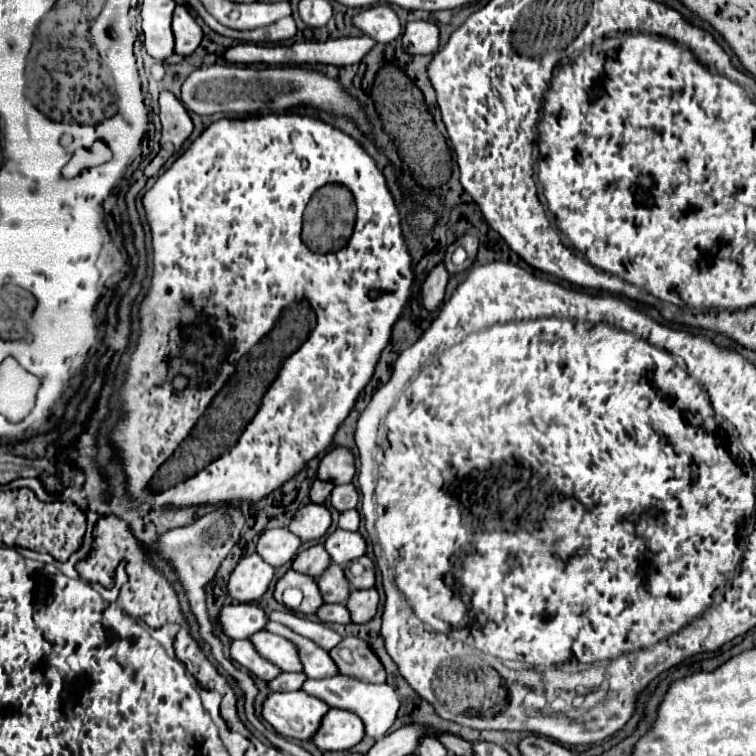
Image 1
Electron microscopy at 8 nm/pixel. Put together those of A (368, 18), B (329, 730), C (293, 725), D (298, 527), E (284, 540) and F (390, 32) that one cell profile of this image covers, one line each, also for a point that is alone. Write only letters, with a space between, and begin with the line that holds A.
A F
B
C
D
E

